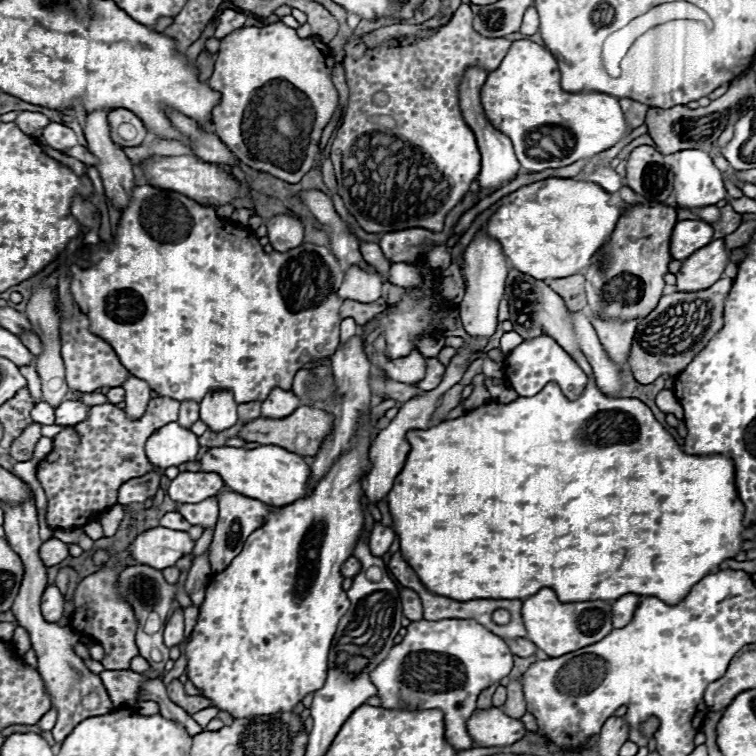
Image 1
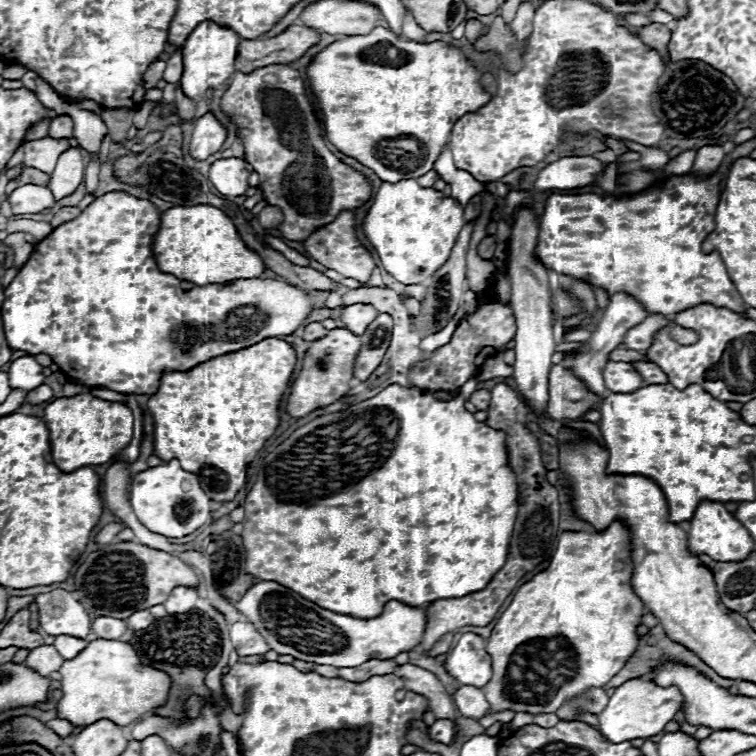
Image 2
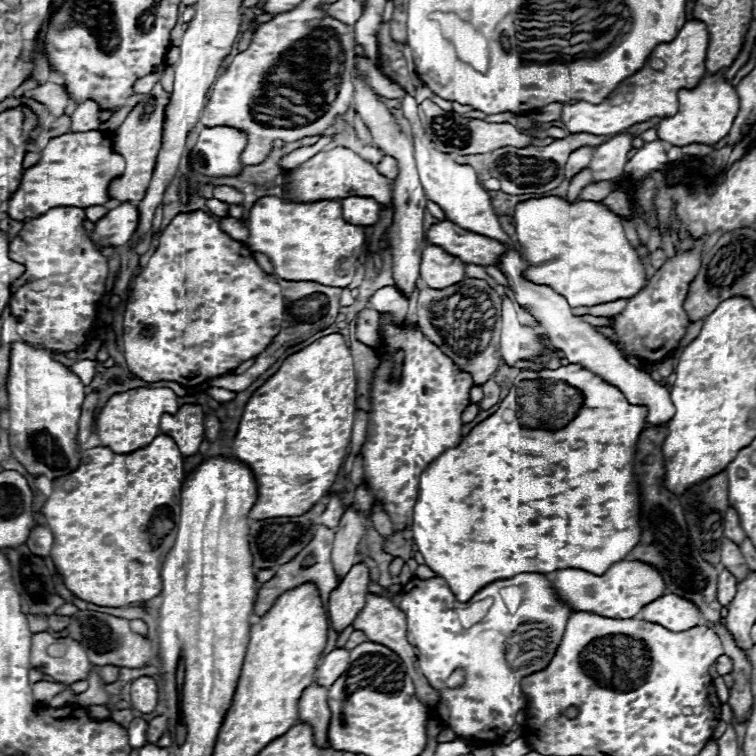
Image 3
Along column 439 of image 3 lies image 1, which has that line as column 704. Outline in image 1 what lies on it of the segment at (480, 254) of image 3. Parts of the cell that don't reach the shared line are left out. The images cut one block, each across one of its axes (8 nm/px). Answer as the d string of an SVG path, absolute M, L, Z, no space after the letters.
M682 220L674 226L670 238L670 254L674 260L686 260L698 248L712 242L712 226L702 220Z

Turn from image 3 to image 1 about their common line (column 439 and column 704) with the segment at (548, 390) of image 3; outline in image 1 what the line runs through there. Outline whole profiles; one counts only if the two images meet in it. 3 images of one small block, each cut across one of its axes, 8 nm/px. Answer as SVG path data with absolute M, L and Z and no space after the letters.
M550 382L542 388L542 392L538 392L538 396L532 396L532 398L516 398L514 402L510 404L498 404L494 400L474 408L474 410L468 410L464 416L460 418L454 418L454 420L444 420L440 422L438 426L432 426L428 430L410 430L406 434L406 440L410 442L410 452L408 452L408 458L406 458L406 464L402 468L402 472L394 478L394 486L392 490L388 492L388 508L390 508L390 516L392 516L392 530L396 532L398 540L400 540L400 552L402 552L402 558L408 562L408 566L416 572L416 576L420 578L420 582L426 586L426 590L438 594L438 596L446 596L446 598L452 598L452 600L458 600L458 602L466 602L466 600L476 600L476 598L492 598L492 600L526 600L528 596L536 594L540 588L552 588L556 594L558 594L558 600L560 602L588 602L588 600L616 600L624 594L638 594L638 596L658 596L660 600L668 602L668 604L678 604L678 600L682 600L682 596L686 596L686 592L690 592L690 588L702 580L712 568L720 566L726 558L734 558L738 552L740 552L740 546L744 542L742 538L742 516L744 516L744 508L742 508L742 502L738 498L738 492L736 492L736 484L734 484L734 462L726 456L696 456L696 454L684 454L682 448L676 444L676 440L662 428L662 424L654 418L654 414L650 412L650 408L636 400L636 398L606 398L602 396L602 392L598 392L596 384L590 382L584 396L578 398L576 402L568 402L560 388Z

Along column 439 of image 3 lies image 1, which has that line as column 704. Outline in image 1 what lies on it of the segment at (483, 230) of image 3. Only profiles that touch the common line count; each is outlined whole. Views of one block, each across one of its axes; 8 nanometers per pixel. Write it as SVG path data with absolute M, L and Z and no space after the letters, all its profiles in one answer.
M704 150L674 152L674 190L680 208L710 206L726 198L722 174Z

